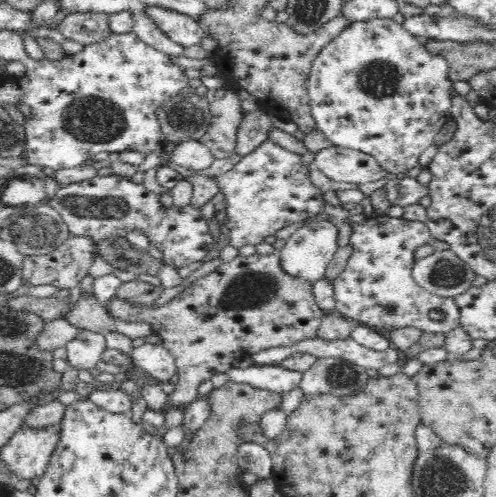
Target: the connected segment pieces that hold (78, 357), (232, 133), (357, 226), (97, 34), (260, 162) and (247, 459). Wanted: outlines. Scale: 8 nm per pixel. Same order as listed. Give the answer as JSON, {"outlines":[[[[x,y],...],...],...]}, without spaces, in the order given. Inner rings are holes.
{"outlines":[[[[83,330],[66,346],[68,366],[76,370],[88,370],[96,373],[106,348],[106,337],[98,332]]],[[[231,88],[209,89],[206,93],[215,121],[208,134],[199,141],[207,146],[215,158],[230,158],[236,153],[237,131],[245,112],[241,99]]],[[[387,215],[371,216],[361,223],[350,221],[348,224],[353,231],[349,244],[352,255],[344,272],[332,281],[337,314],[386,334],[402,328],[418,328],[422,333],[446,336],[454,328],[462,327],[460,307],[455,297],[432,294],[413,279],[411,270],[417,262],[418,248],[433,242],[426,224]],[[434,309],[446,314],[444,322],[432,322],[428,318],[428,313]]],[[[72,12],[56,28],[66,39],[80,42],[84,45],[99,43],[112,33],[110,15],[104,12]]],[[[272,139],[243,156],[233,170],[218,176],[217,181],[228,199],[229,244],[235,249],[247,245],[256,247],[281,228],[323,213],[324,191],[310,182],[300,155],[286,151]]],[[[246,441],[238,447],[238,453],[238,465],[243,471],[256,474],[258,480],[271,478],[274,464],[265,446]]]]}

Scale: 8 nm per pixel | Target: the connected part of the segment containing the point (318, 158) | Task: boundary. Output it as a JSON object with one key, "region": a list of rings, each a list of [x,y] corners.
{"region":[[[336,145],[315,153],[313,162],[335,182],[364,185],[378,182],[390,174],[372,155]]]}

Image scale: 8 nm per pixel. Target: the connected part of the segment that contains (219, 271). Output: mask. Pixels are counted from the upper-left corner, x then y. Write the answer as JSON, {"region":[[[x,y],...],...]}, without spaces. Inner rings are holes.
{"region":[[[278,252],[270,256],[238,256],[228,264],[222,263],[158,308],[117,296],[112,296],[106,303],[106,309],[115,320],[148,324],[152,334],[161,339],[160,345],[172,353],[177,368],[176,388],[169,395],[169,406],[173,408],[183,408],[193,402],[198,398],[198,386],[210,380],[214,374],[227,374],[236,358],[255,355],[264,349],[297,345],[300,341],[318,337],[318,330],[326,316],[314,298],[313,286],[286,274]]]}

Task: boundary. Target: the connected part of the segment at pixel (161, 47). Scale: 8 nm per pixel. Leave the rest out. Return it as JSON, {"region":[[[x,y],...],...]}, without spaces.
{"region":[[[141,10],[132,11],[134,17],[134,32],[138,38],[153,46],[156,50],[172,56],[185,56],[188,46],[182,46],[173,40],[170,40],[166,33],[158,29],[148,15],[144,15]]]}

